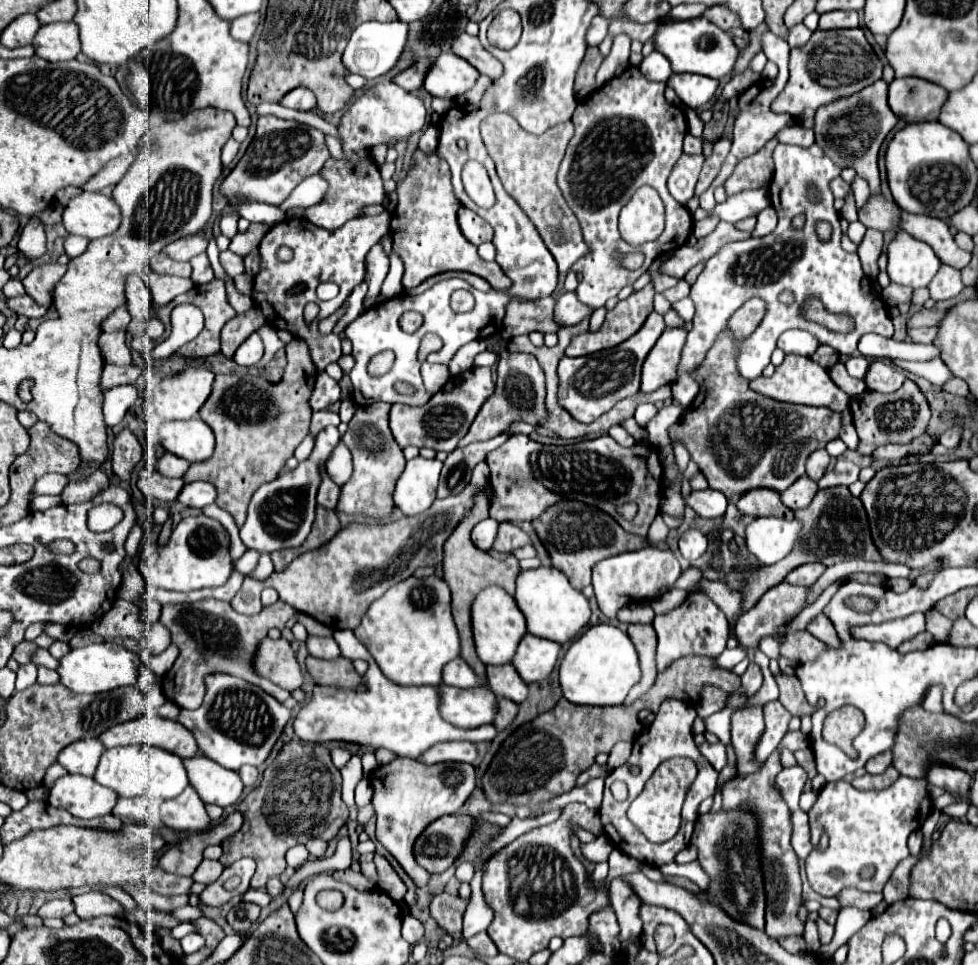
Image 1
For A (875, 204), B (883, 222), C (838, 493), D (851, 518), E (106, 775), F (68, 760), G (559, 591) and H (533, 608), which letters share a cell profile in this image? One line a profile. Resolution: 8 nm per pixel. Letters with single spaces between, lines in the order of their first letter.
A B
C D
E
F
G H

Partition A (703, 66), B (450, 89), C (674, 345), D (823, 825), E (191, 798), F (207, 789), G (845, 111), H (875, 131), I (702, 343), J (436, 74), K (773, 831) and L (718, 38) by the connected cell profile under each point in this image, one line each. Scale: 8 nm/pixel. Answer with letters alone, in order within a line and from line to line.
A L
B J
C
D
E
F
G H
I
K

